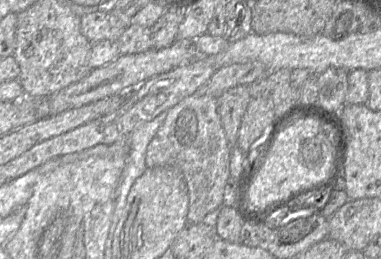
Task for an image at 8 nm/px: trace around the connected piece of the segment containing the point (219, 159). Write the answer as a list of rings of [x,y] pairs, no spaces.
[[[193,94],[167,110],[165,121],[147,147],[146,166],[173,166],[182,172],[189,195],[187,221],[201,223],[208,213],[223,205],[231,150],[217,111],[217,97]]]

